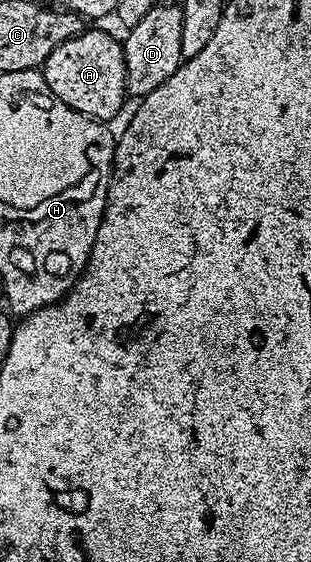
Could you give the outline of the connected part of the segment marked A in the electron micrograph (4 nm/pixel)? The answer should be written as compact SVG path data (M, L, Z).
M84 28L83 32L73 39L58 45L43 62L41 72L52 97L73 107L77 112L85 114L86 117L95 118L96 121L110 122L110 117L115 117L122 111L123 101L128 100L122 40L118 36L110 37L103 29Z

